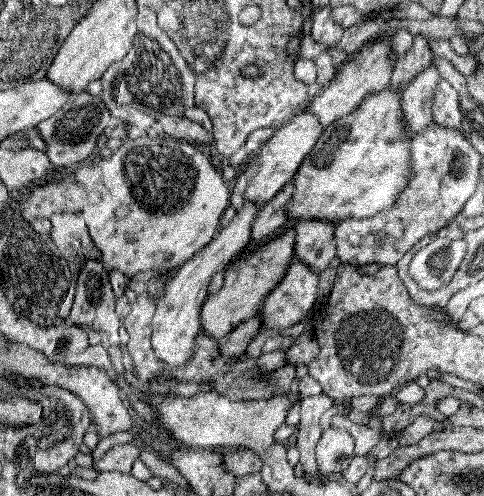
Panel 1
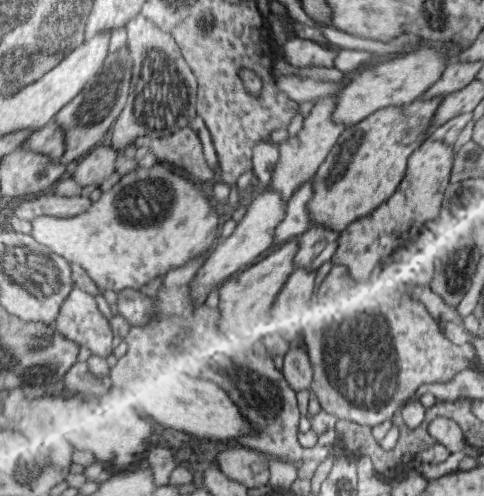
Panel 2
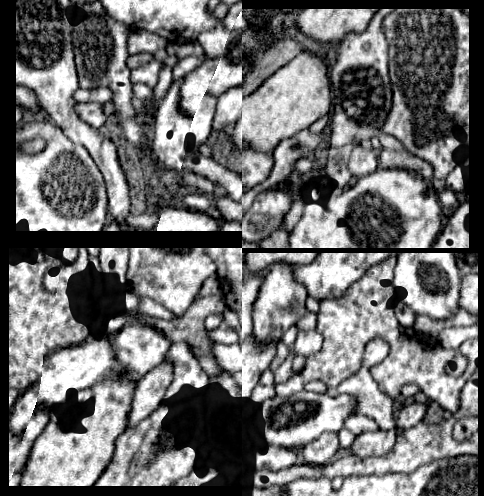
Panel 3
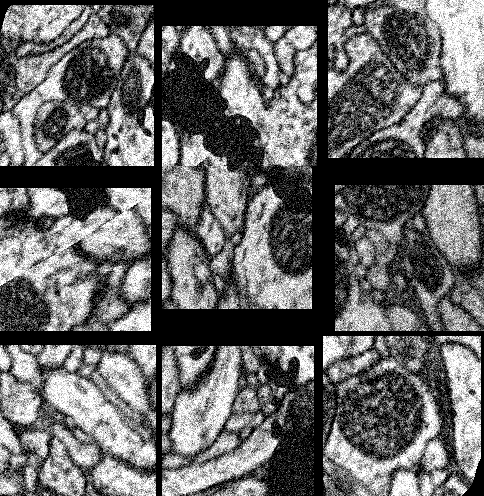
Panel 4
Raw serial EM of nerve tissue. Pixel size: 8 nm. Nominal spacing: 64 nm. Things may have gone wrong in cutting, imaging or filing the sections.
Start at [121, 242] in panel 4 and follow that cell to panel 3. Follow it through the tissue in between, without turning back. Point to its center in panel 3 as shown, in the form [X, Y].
[151, 456]

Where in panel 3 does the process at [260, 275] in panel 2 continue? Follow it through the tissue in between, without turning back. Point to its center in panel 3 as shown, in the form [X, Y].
[232, 59]

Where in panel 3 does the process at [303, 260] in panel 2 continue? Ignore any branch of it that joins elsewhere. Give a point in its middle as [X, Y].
[282, 302]

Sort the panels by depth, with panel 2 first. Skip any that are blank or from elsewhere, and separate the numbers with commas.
2, 1, 4, 3

